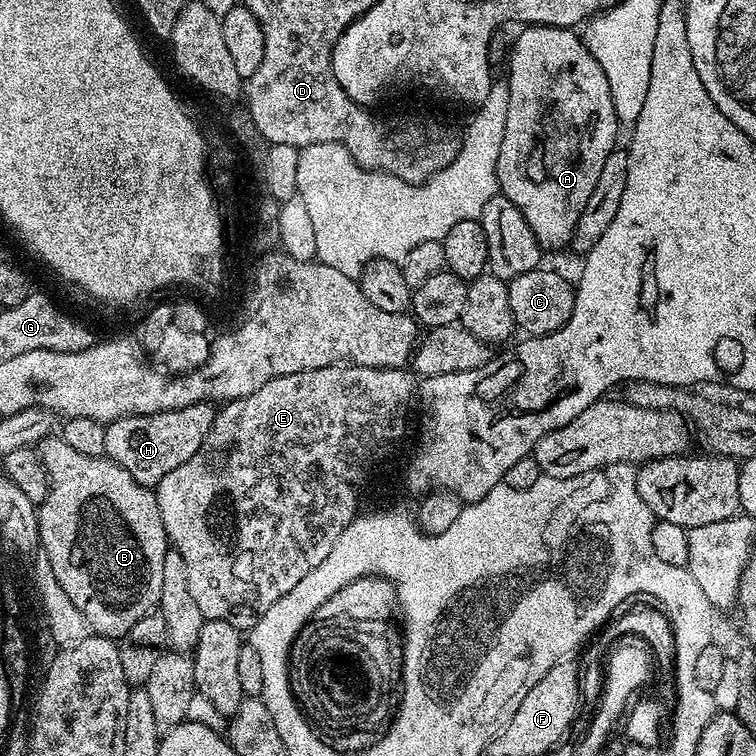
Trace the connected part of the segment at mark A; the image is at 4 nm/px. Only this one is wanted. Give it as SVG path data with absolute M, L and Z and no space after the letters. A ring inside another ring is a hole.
M528 26L525 28L528 29L517 38L516 45L512 48L512 61L508 64L506 134L502 138L502 150L496 156L494 171L496 171L496 180L500 183L499 195L506 197L510 202L514 202L514 206L518 206L522 210L526 222L534 230L534 236L541 249L564 247L567 249L571 245L572 236L576 232L578 220L582 218L582 214L590 202L590 194L594 194L594 186L598 186L598 174L602 174L602 165L605 164L606 158L617 147L616 126L618 127L618 119L611 92L610 76L605 65L596 60L585 41L579 35L578 37L575 36L577 33L573 29L549 28L547 26Z

